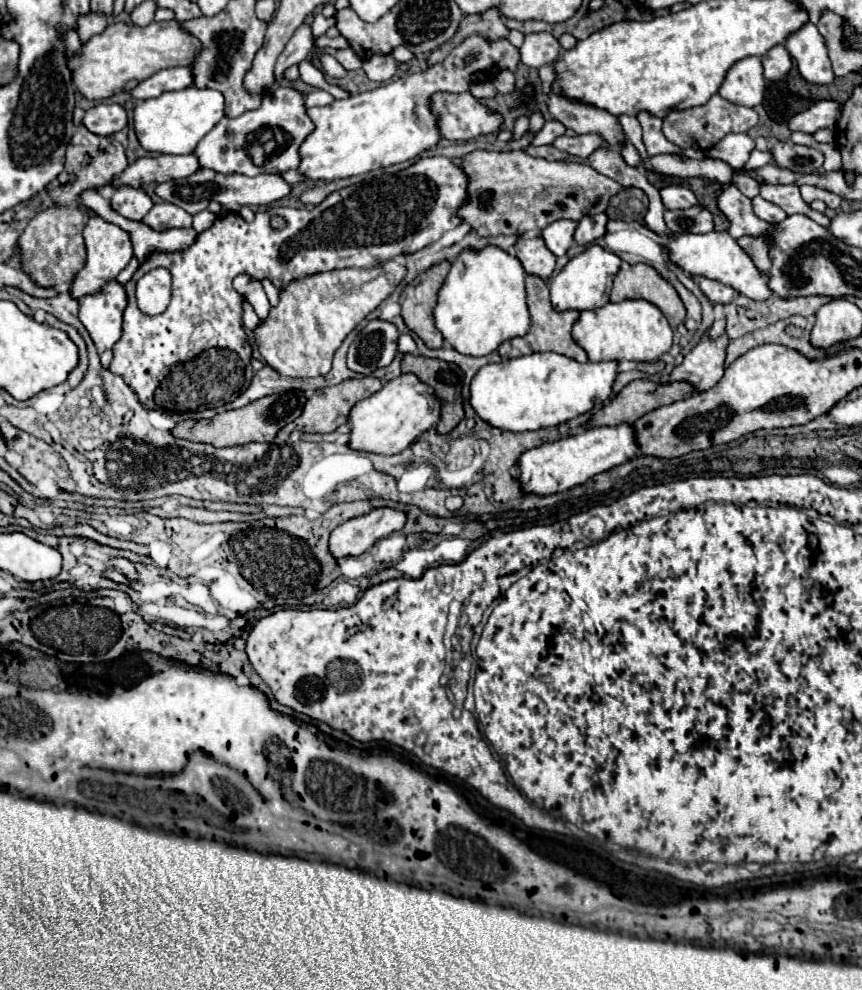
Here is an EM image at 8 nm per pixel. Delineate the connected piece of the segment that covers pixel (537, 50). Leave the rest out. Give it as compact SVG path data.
M529 33L525 35L525 43L521 45L521 61L529 67L539 69L541 65L555 63L559 59L559 41L549 33Z

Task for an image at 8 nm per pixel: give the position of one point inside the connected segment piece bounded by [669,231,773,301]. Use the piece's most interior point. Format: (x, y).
(717, 255)

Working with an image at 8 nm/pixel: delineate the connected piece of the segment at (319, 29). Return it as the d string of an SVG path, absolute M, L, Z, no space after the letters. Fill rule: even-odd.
M313 13L315 15L315 21L313 21L313 35L315 37L319 37L319 35L325 35L325 31L329 29L329 27L333 27L335 25L335 17L325 17L325 15L321 15L321 13Z

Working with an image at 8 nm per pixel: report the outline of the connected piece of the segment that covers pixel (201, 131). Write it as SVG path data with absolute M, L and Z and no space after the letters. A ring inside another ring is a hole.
M187 87L185 91L169 91L155 99L145 99L135 105L135 133L145 151L187 155L193 153L197 143L221 121L225 115L223 95L213 89Z

